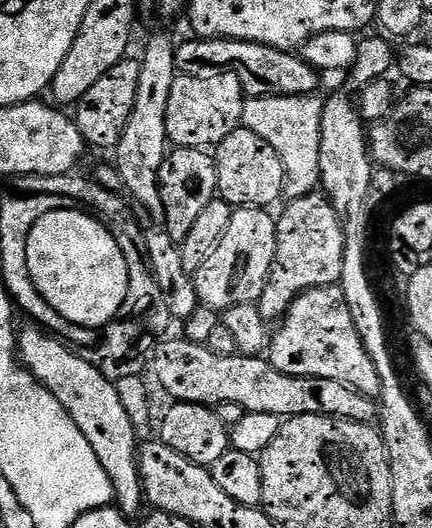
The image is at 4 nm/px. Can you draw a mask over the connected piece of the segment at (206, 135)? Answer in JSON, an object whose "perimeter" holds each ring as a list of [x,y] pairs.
{"perimeter":[[[230,70],[206,75],[210,76],[182,74],[175,79],[167,104],[167,138],[171,145],[206,150],[240,127],[244,103],[242,81]]]}

